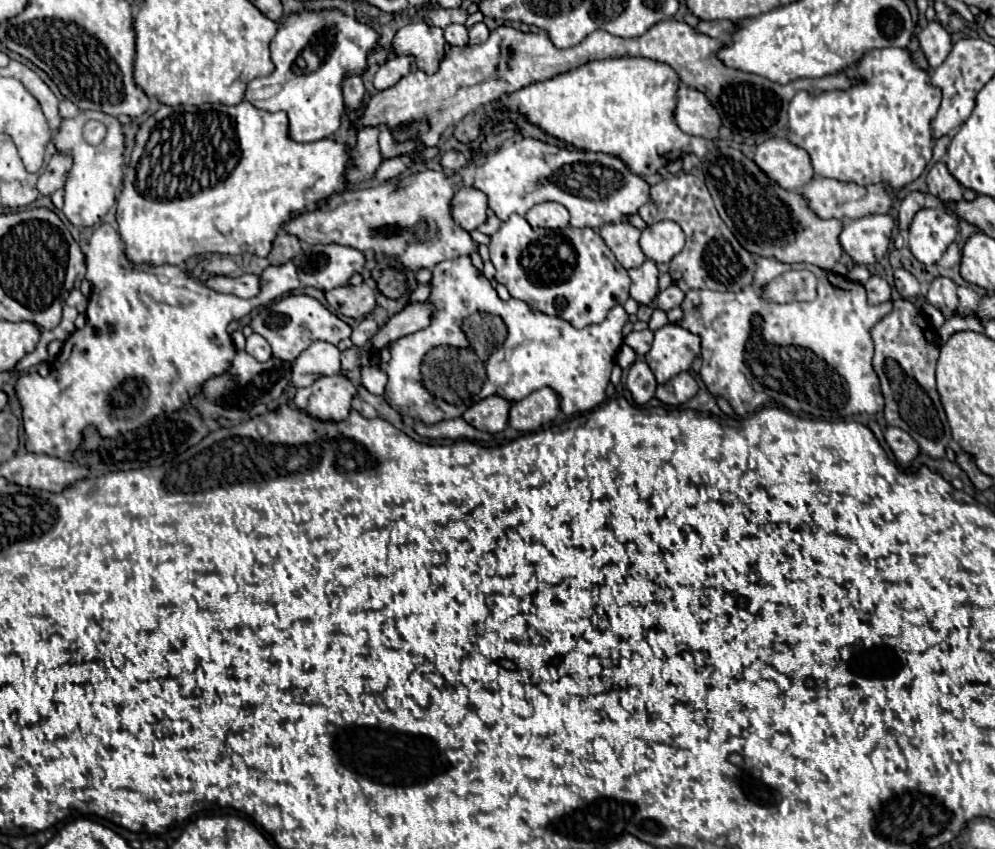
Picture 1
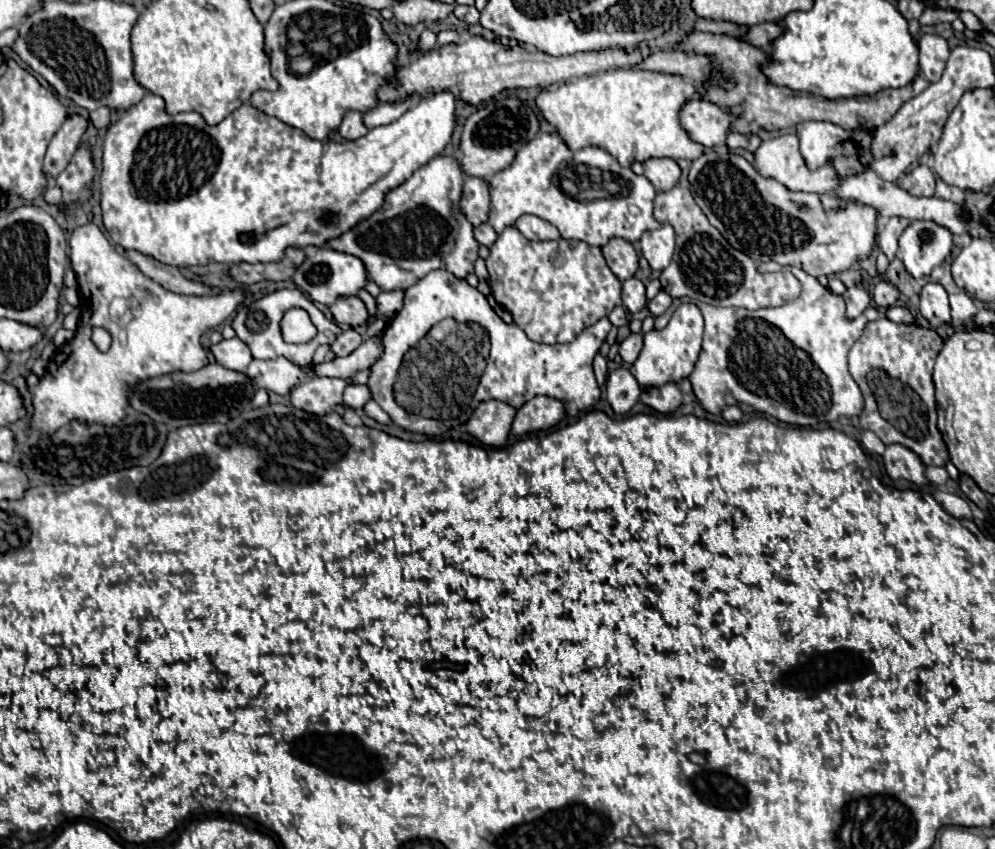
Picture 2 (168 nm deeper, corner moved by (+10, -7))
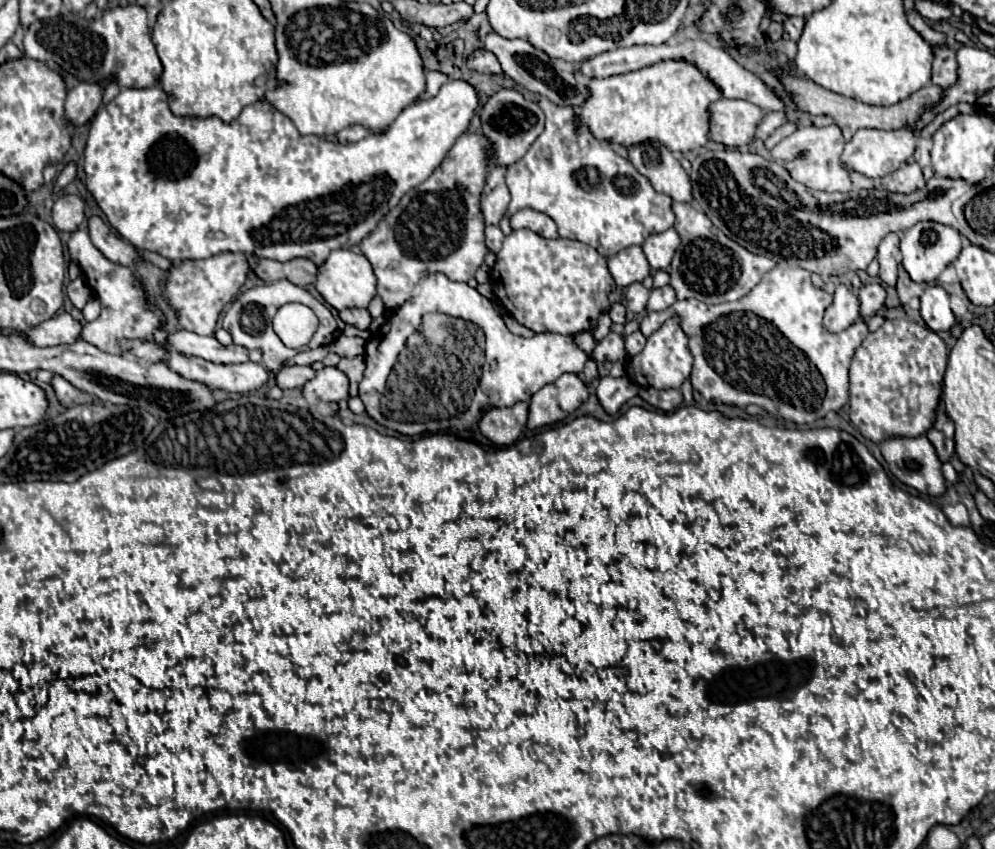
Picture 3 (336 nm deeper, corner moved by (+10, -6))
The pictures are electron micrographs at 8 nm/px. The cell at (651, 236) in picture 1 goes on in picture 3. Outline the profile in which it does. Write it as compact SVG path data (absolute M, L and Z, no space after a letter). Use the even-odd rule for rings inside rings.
M668 229L664 233L650 235L650 239L646 239L642 249L644 249L646 259L648 259L648 263L650 263L650 267L654 271L658 271L658 269L668 271L670 261L674 257L678 245L680 245L678 233L676 233L675 229Z

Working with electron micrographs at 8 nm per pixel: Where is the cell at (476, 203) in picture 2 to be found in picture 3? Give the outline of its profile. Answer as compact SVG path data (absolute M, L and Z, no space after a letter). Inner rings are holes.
M494 165L488 171L488 181L482 193L482 213L486 225L498 225L510 203L510 191L506 187L506 167Z

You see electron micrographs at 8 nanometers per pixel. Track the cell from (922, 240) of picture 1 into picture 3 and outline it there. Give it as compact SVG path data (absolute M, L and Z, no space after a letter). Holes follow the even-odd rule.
M934 221L916 223L908 231L904 231L904 237L900 241L900 251L902 251L902 265L912 277L912 281L932 283L960 255L960 233L948 225Z

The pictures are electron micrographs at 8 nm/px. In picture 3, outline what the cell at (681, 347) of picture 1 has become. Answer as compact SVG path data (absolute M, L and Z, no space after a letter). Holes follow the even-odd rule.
M676 317L668 319L656 333L652 333L648 337L648 343L642 349L642 353L632 357L628 361L628 365L630 365L630 371L644 375L648 385L654 389L680 389L680 385L690 377L692 355L686 347L686 335L678 327L678 319Z

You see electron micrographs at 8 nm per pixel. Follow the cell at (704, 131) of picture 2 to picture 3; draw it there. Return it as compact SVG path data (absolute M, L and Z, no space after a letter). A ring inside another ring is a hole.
M720 99L712 103L712 139L730 145L730 147L744 147L756 139L756 127L760 125L764 111L740 99Z

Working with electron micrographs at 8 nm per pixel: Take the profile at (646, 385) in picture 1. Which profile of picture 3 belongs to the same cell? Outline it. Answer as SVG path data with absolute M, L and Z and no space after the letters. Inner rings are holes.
M602 377L602 379L598 381L598 387L596 387L596 397L598 397L600 405L604 407L604 411L606 411L608 415L616 415L618 409L620 409L630 397L634 397L634 395L638 395L638 387L636 387L628 377L618 377L618 379L614 379L614 377Z

